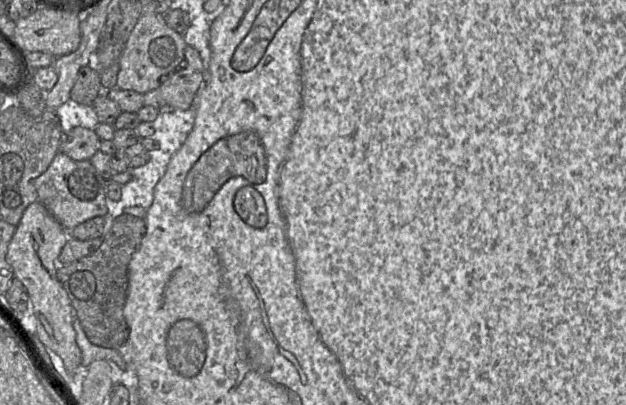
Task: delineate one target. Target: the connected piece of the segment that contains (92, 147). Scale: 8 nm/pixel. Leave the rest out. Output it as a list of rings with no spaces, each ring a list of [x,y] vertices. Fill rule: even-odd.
[[[77,126],[69,132],[62,132],[59,151],[73,160],[90,160],[100,150],[100,143],[94,130]]]

